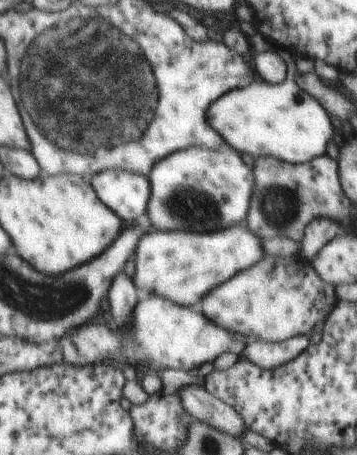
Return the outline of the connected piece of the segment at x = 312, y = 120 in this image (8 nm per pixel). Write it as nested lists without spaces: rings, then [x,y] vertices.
[[[291,74],[275,86],[255,78],[247,88],[227,92],[209,106],[209,122],[234,151],[248,159],[266,156],[293,164],[309,162],[325,154],[325,142],[333,136],[333,124],[327,112],[317,100],[299,90]]]

